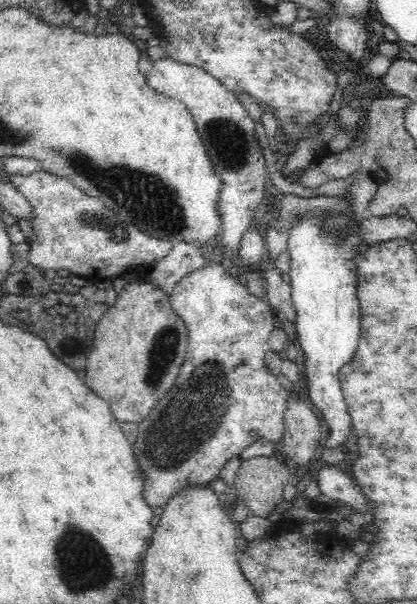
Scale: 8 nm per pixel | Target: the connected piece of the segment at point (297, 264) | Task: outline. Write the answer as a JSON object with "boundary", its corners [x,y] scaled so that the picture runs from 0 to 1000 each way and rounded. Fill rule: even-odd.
{"boundary":[[[722,361],[707,368],[693,381],[691,419],[695,421],[695,488],[707,512],[707,568],[715,568],[729,588],[729,618],[739,642],[743,669],[770,682],[779,702],[789,707],[784,722],[784,743],[823,740],[847,714],[847,697],[830,675],[830,662],[820,647],[813,614],[830,599],[839,598],[856,579],[856,560],[861,560],[861,533],[866,533],[866,510],[856,497],[856,440],[847,427],[856,422],[861,394],[837,394],[823,407],[808,407],[808,397],[799,387],[789,387],[789,377],[775,368],[746,368],[736,361]]]}

